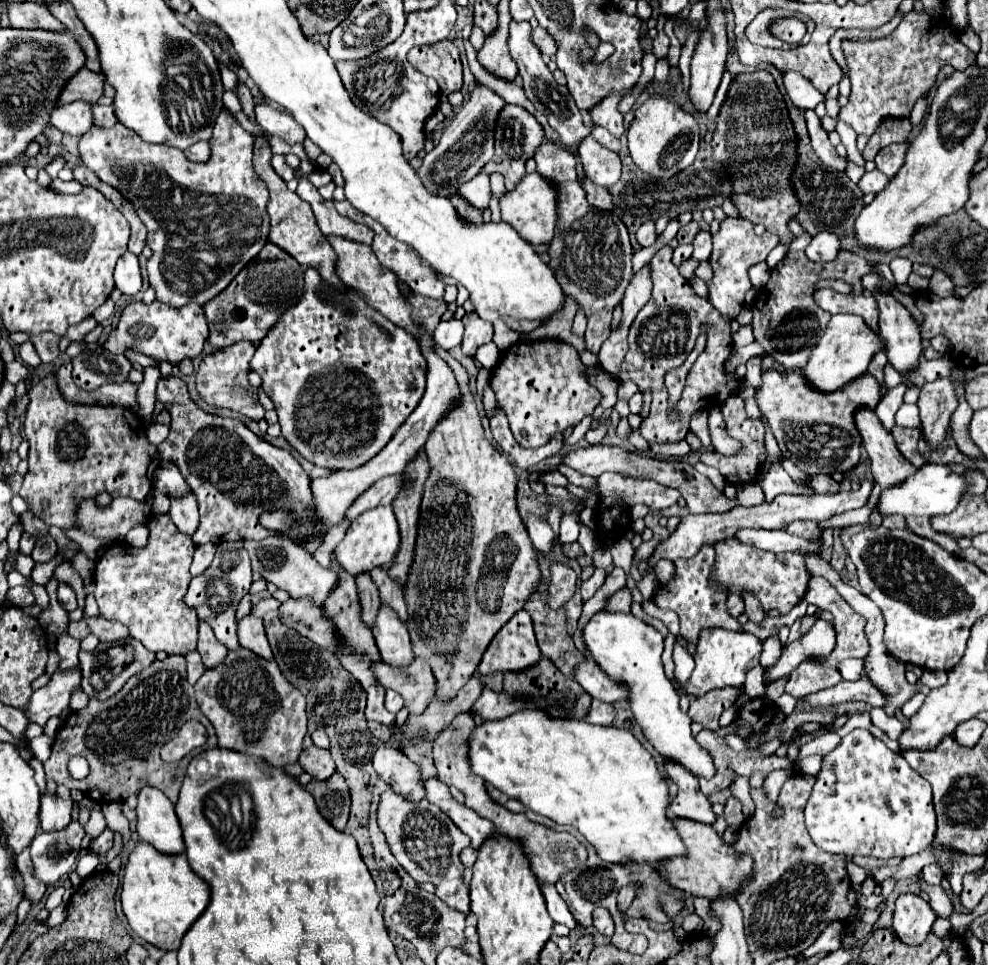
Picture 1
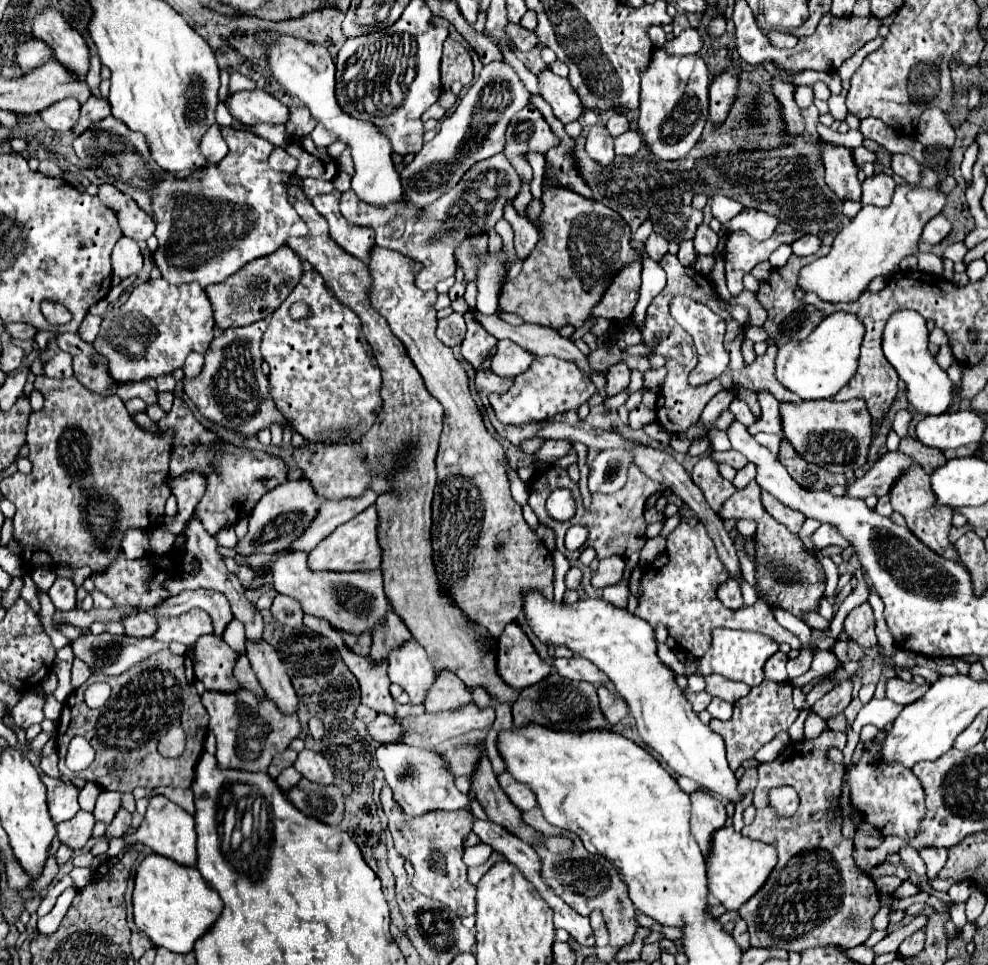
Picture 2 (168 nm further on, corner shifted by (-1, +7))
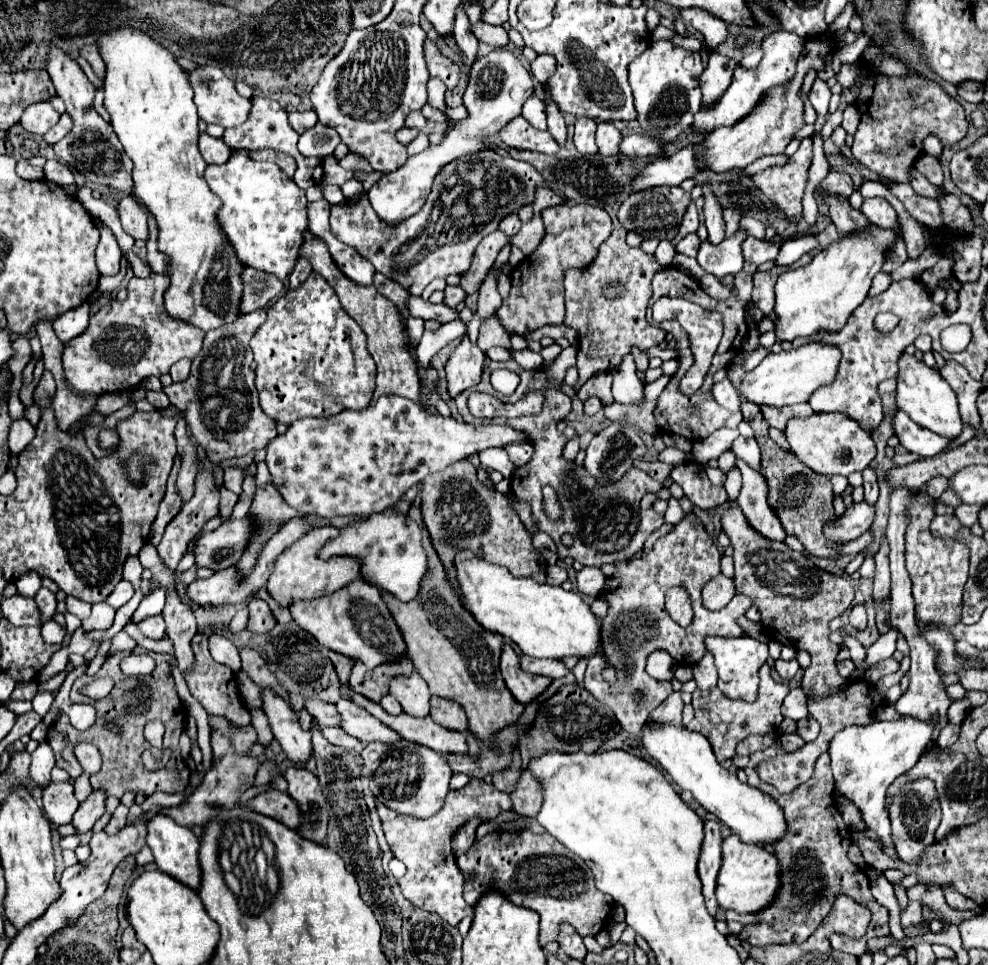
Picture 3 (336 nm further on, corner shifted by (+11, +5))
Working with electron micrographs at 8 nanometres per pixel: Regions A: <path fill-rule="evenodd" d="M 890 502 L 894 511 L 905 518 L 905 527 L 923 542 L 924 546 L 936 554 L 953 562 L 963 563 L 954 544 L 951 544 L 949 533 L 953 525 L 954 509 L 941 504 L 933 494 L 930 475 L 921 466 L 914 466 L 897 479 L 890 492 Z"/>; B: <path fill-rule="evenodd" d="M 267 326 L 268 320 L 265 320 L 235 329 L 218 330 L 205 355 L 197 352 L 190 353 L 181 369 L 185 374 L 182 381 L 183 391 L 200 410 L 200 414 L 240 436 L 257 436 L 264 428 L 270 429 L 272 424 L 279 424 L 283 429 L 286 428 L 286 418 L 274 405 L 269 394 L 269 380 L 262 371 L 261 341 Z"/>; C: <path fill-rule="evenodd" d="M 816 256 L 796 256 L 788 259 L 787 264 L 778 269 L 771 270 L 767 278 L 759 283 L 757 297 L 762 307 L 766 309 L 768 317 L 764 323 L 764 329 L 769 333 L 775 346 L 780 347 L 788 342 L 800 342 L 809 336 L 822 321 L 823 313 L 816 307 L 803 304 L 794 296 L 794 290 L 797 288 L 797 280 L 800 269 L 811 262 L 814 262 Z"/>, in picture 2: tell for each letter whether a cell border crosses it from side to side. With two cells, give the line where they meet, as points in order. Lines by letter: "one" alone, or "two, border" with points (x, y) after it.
A: one
B: two, border (204, 355), (204, 363), (199, 373), (195, 376), (185, 377)
C: one

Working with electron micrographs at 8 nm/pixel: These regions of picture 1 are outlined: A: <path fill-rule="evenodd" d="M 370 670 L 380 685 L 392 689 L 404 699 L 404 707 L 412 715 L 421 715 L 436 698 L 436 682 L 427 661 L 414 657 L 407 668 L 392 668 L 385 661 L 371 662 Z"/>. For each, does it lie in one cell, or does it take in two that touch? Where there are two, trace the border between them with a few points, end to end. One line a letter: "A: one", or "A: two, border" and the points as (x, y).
A: one

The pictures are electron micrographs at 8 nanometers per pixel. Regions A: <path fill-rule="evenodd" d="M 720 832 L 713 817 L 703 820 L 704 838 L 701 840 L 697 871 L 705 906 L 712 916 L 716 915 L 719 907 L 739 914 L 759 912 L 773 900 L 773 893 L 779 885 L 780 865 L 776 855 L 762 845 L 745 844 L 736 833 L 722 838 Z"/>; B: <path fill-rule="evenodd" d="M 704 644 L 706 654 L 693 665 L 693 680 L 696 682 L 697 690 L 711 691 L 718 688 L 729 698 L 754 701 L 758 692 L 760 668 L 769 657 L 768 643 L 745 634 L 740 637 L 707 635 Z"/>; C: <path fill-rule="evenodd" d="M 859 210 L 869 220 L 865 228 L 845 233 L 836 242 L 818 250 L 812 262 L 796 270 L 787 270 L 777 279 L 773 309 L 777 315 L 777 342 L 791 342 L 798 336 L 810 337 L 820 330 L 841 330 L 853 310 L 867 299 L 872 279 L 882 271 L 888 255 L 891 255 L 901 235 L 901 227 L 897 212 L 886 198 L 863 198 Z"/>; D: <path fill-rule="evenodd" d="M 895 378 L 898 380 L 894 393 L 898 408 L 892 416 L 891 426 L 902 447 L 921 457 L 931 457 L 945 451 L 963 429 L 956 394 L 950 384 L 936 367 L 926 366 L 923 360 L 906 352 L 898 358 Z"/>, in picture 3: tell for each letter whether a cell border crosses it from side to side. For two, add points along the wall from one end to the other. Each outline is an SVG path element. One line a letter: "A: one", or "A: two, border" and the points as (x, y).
A: two, border (723, 838), (720, 843), (721, 859), (715, 878), (714, 889), (718, 907)
B: two, border (707, 650), (714, 663), (718, 687)
C: two, border (869, 223), (875, 223), (881, 227), (891, 227), (899, 236)
D: two, border (896, 411), (901, 410), (917, 423), (952, 439)

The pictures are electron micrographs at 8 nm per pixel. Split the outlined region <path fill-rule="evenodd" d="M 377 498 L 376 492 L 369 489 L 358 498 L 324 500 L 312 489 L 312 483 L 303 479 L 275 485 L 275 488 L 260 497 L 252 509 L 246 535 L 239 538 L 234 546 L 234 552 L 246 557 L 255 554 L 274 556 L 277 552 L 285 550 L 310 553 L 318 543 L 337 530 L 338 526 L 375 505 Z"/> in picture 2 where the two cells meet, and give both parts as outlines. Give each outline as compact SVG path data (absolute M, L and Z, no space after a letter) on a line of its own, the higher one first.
M300 479L275 485L275 488L260 497L259 502L252 509L246 535L239 538L234 546L234 552L247 557L255 554L274 556L277 552L285 551L287 546L291 546L291 542L308 529L323 500L312 489L312 483L308 480Z
M369 489L358 498L321 501L316 517L308 529L291 542L291 546L287 546L286 550L310 553L318 543L337 530L338 526L349 522L366 508L375 505L377 498L376 492Z

